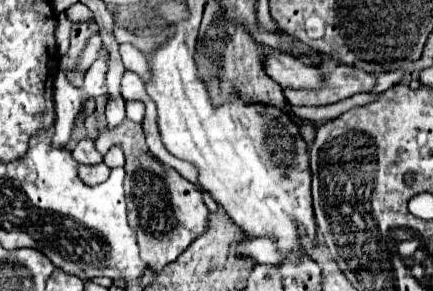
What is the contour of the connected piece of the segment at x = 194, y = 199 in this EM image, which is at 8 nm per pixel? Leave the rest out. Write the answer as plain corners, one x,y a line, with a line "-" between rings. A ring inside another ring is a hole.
123,120
113,130
101,128
95,142
97,150
107,152
113,144
119,144
125,152
125,198
129,226
137,234
143,262
147,262
153,272
161,272
161,268
175,262
195,238
207,232
209,210
203,202
203,192
197,190
195,184
187,182
177,170
163,166
155,156
149,154
145,134
139,124

